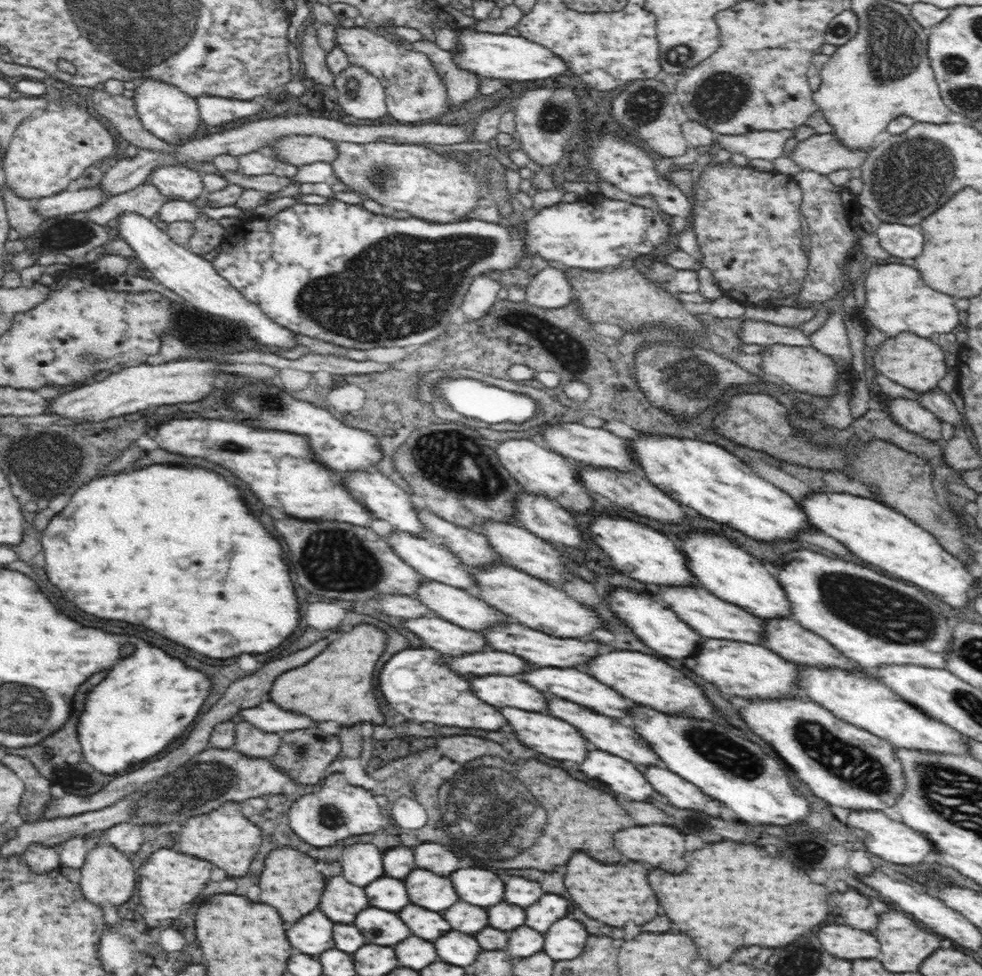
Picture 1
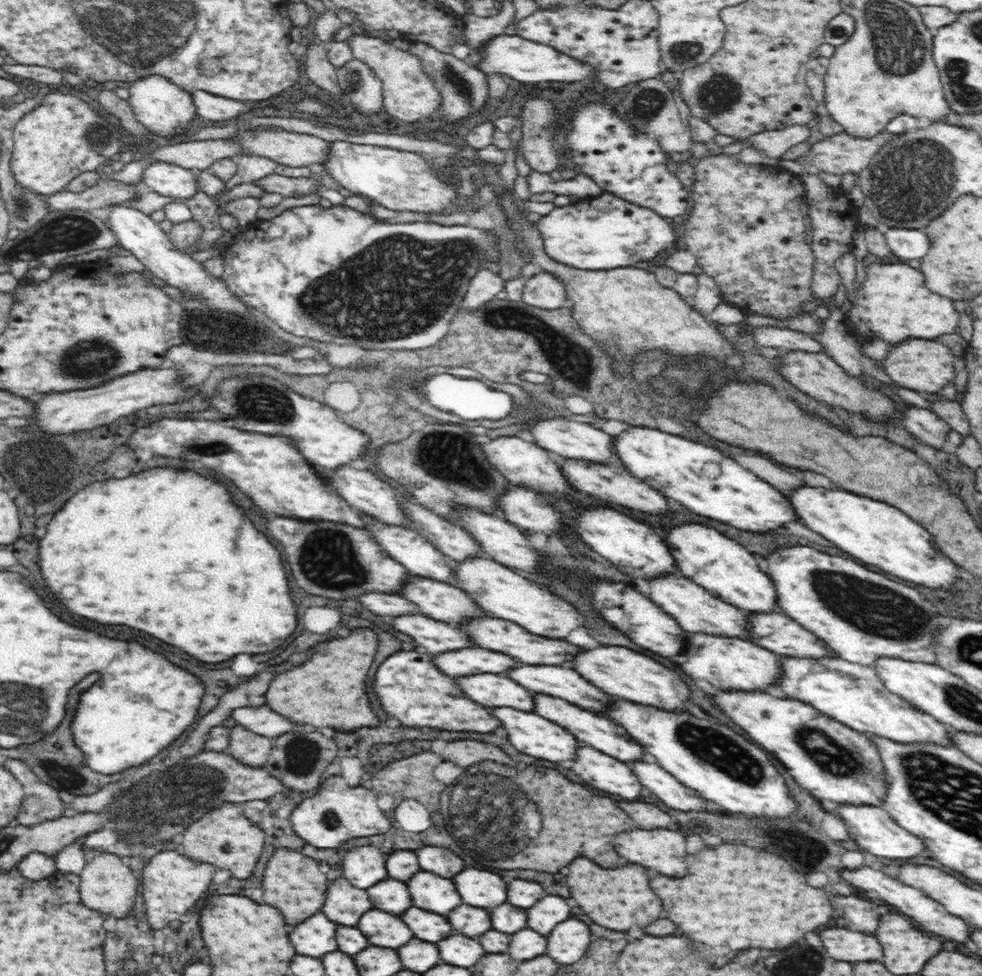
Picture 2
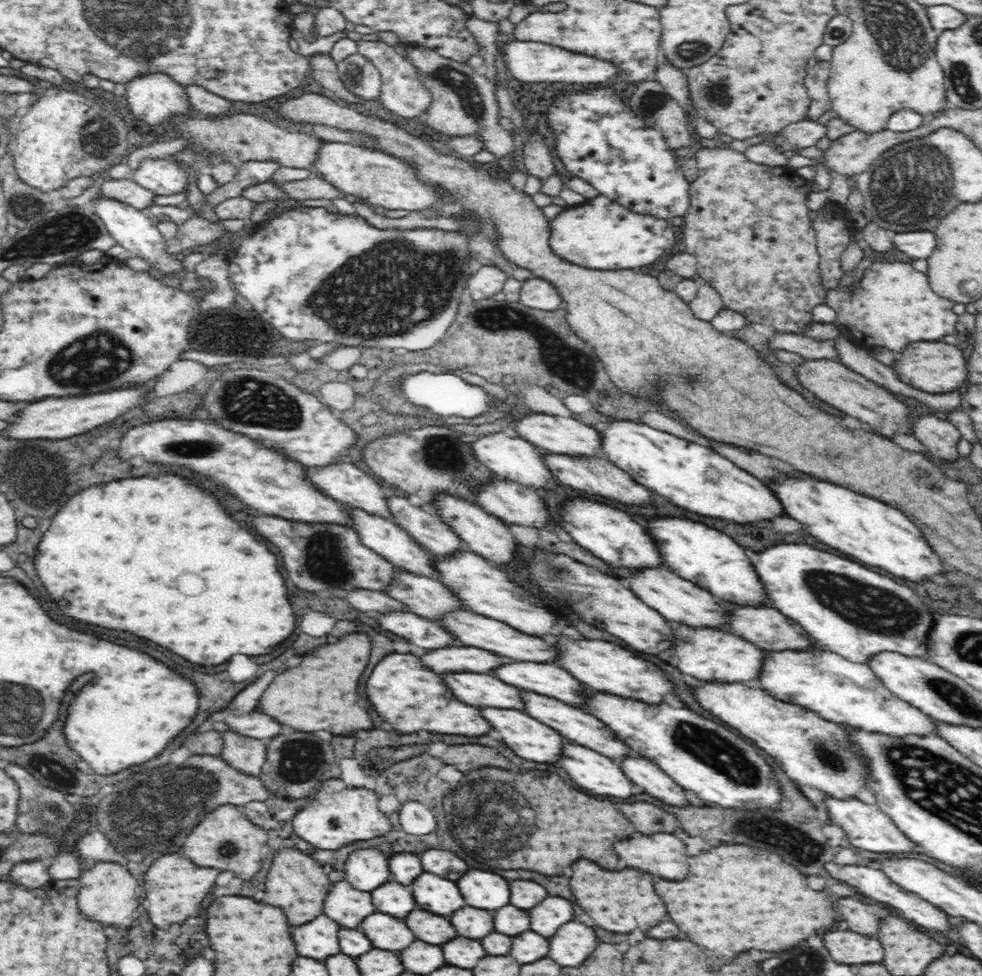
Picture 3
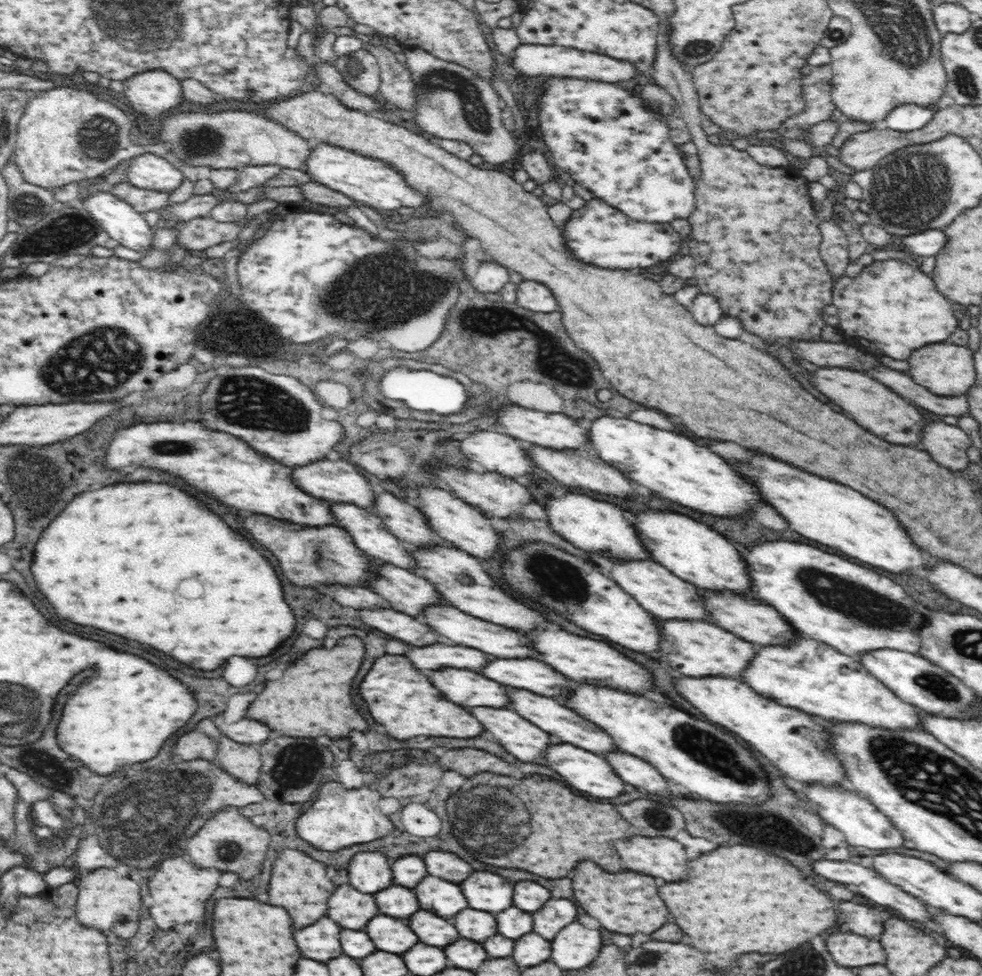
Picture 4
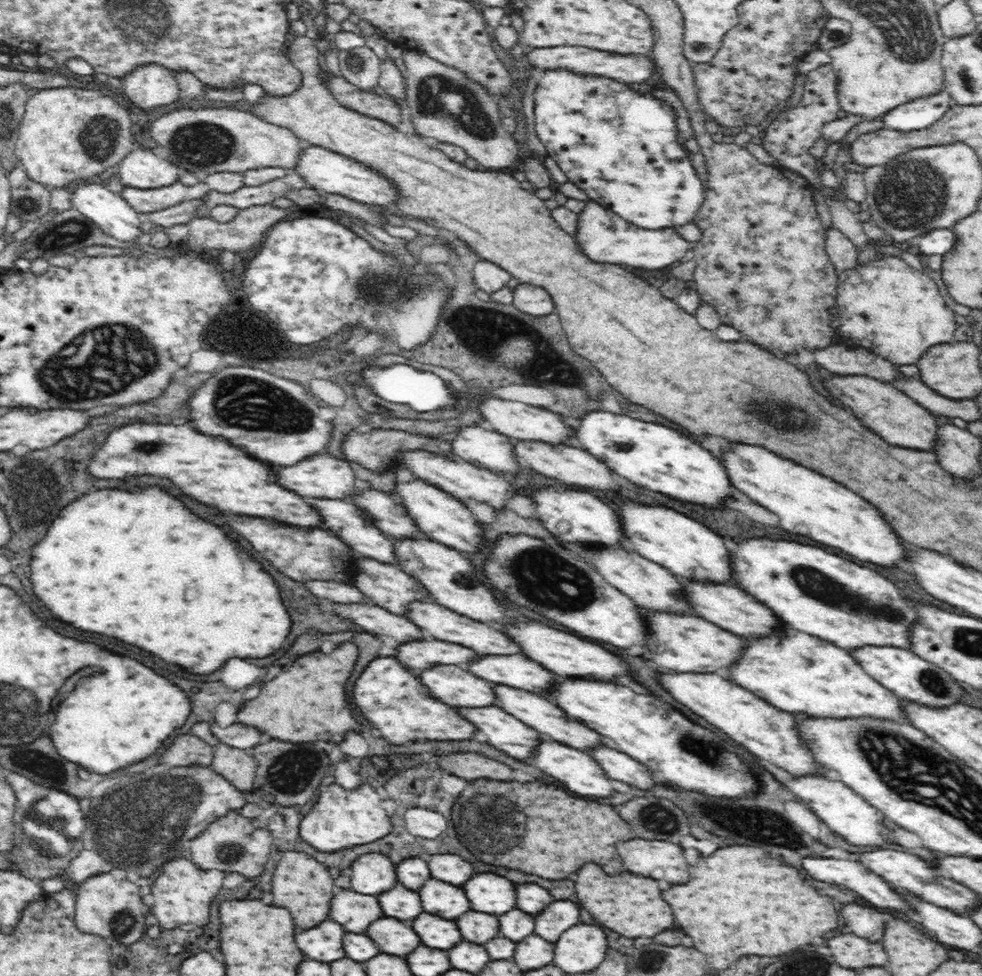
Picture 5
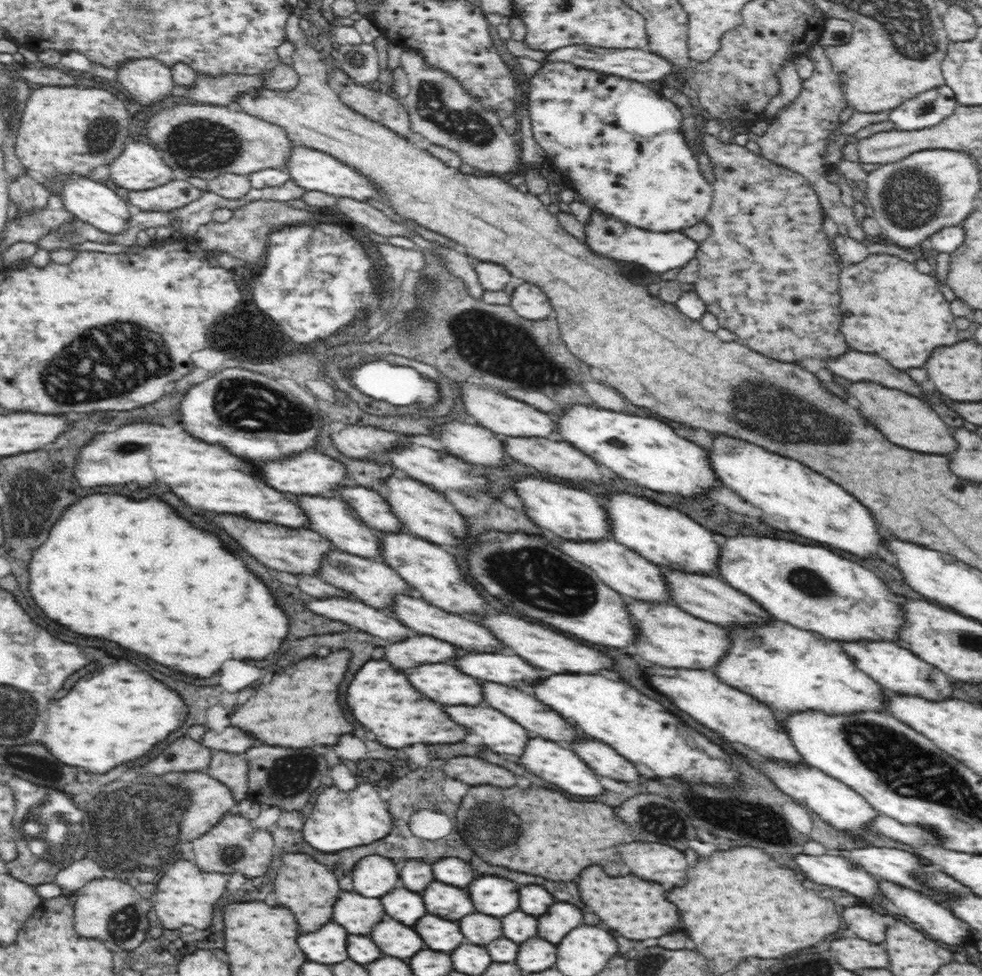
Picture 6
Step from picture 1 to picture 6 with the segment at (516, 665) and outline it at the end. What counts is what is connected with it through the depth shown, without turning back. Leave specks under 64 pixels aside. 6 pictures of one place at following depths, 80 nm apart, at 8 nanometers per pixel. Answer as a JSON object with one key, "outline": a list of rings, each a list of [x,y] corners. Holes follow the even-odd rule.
{"outline":[[[414,636],[404,642],[396,642],[386,646],[386,660],[394,664],[398,670],[422,666],[422,664],[436,664],[436,662],[448,662],[458,658],[458,654],[464,654],[460,648],[450,646],[448,642],[442,642],[438,638],[430,636]]]}

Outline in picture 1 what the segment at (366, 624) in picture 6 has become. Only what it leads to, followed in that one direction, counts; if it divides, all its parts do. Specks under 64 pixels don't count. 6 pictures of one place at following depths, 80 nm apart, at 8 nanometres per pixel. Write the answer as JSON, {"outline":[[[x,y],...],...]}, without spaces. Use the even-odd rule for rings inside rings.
{"outline":[[[418,618],[406,620],[406,628],[418,634],[430,648],[442,654],[466,654],[466,650],[484,650],[482,638],[472,630],[460,628],[442,618]]]}

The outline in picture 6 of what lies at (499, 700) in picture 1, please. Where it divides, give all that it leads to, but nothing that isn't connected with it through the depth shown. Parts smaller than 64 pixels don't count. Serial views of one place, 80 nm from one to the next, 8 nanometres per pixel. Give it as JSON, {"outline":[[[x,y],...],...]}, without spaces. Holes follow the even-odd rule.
{"outline":[[[428,664],[406,672],[412,686],[416,686],[422,694],[432,698],[434,702],[444,702],[448,706],[482,704],[482,684],[462,674],[456,666]]]}

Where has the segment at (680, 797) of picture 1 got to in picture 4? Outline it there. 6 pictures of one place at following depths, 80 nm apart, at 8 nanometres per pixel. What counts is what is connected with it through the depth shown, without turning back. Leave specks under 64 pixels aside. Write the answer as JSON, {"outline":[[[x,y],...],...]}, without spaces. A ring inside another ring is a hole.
{"outline":[[[620,751],[606,754],[606,760],[614,768],[614,772],[628,784],[634,784],[638,788],[648,790],[650,794],[660,794],[666,798],[674,799],[668,790],[666,778],[659,773],[659,770],[641,758],[634,758],[630,754]]]}

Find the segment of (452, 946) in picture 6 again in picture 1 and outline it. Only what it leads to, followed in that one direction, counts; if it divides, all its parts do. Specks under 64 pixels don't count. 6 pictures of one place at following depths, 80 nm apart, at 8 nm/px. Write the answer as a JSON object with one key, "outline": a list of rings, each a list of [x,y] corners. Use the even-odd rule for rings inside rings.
{"outline":[[[408,904],[406,908],[402,908],[398,912],[398,916],[408,924],[408,928],[412,930],[414,936],[420,936],[424,940],[434,940],[434,938],[442,936],[444,932],[452,930],[450,924],[440,914],[422,910],[420,906],[414,906],[414,904]]]}

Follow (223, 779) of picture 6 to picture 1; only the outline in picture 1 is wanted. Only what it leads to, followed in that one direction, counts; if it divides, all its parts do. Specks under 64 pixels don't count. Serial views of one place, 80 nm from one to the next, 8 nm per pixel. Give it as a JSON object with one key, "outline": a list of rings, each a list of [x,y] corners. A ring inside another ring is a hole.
{"outline":[[[248,721],[236,723],[233,750],[245,756],[270,758],[280,750],[282,734],[264,732]]]}

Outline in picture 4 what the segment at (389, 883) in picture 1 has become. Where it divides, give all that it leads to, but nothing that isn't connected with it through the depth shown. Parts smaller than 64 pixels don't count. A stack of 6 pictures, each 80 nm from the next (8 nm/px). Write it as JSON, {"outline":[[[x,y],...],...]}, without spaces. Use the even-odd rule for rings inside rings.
{"outline":[[[390,886],[382,890],[382,894],[374,894],[374,898],[380,912],[394,918],[408,918],[420,908],[414,892],[404,886]]]}

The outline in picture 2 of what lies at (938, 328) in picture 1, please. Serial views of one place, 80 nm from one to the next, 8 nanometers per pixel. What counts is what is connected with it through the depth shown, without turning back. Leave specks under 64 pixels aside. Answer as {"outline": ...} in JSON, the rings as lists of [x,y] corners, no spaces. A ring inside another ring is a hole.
{"outline":[[[872,263],[867,267],[864,284],[857,287],[856,302],[848,314],[848,320],[854,326],[852,334],[865,337],[868,332],[890,344],[898,344],[908,336],[934,340],[940,334],[952,334],[958,326],[960,312],[956,312],[952,300],[930,292],[922,272],[908,264]]]}

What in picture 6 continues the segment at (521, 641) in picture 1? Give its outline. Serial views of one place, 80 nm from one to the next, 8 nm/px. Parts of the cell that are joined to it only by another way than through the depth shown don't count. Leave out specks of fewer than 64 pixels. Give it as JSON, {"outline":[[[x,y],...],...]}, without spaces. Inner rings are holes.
{"outline":[[[396,595],[396,604],[394,604],[394,616],[406,624],[408,628],[420,632],[420,634],[428,634],[434,638],[440,638],[444,642],[450,642],[454,646],[460,646],[464,650],[472,650],[472,652],[482,652],[482,650],[494,650],[494,654],[498,652],[498,644],[494,642],[494,638],[490,638],[488,630],[484,626],[478,626],[476,622],[464,620],[456,614],[448,614],[444,610],[438,610],[436,606],[430,606],[424,600],[418,598],[410,598],[410,596]]]}

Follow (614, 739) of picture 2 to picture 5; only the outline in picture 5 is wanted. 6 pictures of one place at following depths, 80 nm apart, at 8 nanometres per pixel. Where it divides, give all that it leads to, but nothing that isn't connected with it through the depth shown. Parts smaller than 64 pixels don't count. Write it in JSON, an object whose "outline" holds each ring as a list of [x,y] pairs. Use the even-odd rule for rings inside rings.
{"outline":[[[496,686],[494,692],[498,696],[498,706],[500,708],[504,708],[508,714],[516,716],[524,724],[532,726],[540,734],[550,736],[552,740],[558,740],[558,742],[568,744],[568,746],[576,746],[578,750],[582,750],[582,746],[602,746],[609,744],[601,734],[592,734],[590,728],[578,726],[578,722],[570,722],[570,718],[566,718],[566,714],[562,714],[562,710],[558,710],[558,706],[554,706],[552,702],[546,702],[544,698],[540,698],[536,694],[530,694],[526,690],[516,690],[512,686]]]}

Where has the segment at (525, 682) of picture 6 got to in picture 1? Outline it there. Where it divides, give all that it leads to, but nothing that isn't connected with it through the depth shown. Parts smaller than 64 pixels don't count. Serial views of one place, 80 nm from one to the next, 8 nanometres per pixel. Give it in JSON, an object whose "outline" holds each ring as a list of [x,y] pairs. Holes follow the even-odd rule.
{"outline":[[[540,668],[540,670],[530,670],[526,674],[522,674],[522,678],[532,684],[534,688],[538,688],[540,692],[552,692],[560,698],[566,698],[570,702],[576,702],[584,708],[590,708],[590,710],[596,710],[598,714],[604,714],[604,716],[610,716],[610,718],[618,718],[618,720],[626,720],[630,718],[630,714],[624,714],[622,716],[622,710],[632,710],[634,708],[634,701],[630,701],[629,698],[618,698],[618,694],[614,694],[614,690],[606,690],[606,684],[590,678],[588,674],[576,670],[576,668]]]}

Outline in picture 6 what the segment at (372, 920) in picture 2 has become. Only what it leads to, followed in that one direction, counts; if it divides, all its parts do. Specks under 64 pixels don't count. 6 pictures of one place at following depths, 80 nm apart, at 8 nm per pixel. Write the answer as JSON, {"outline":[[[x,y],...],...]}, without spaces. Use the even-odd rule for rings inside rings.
{"outline":[[[384,920],[374,928],[374,934],[370,938],[376,942],[376,946],[388,954],[398,958],[410,958],[418,950],[424,948],[422,938],[408,926],[396,922],[396,920]]]}

